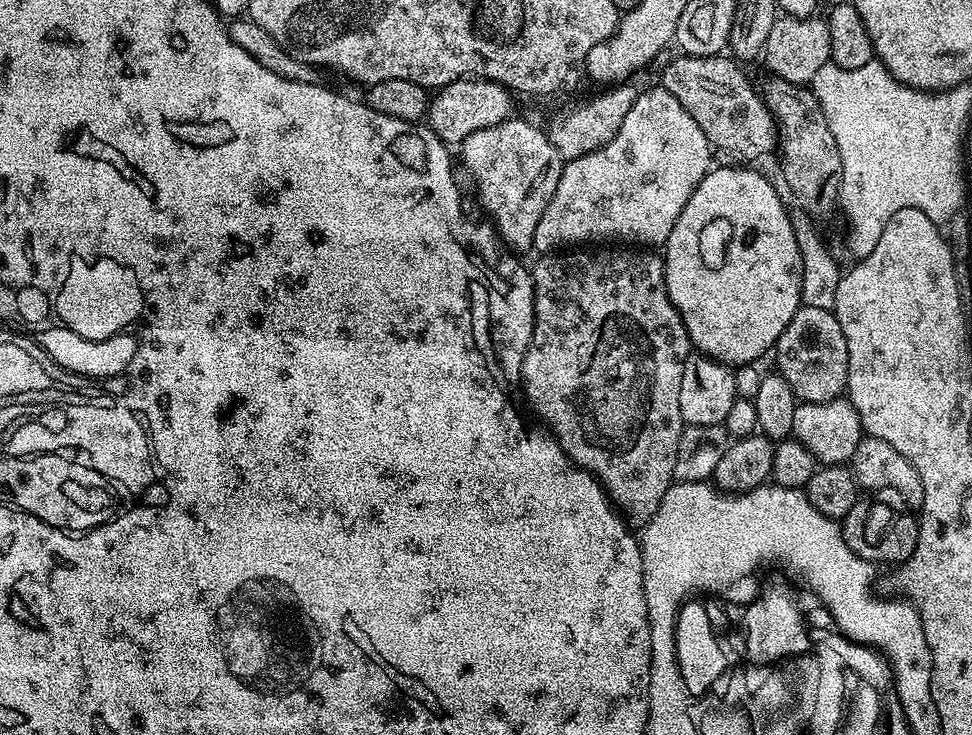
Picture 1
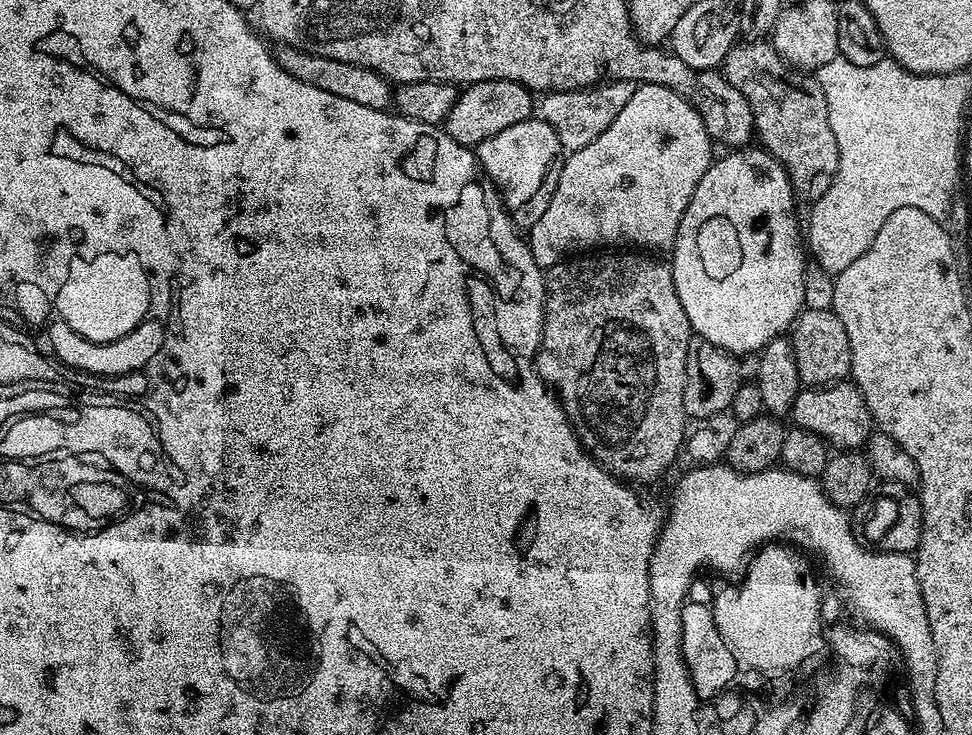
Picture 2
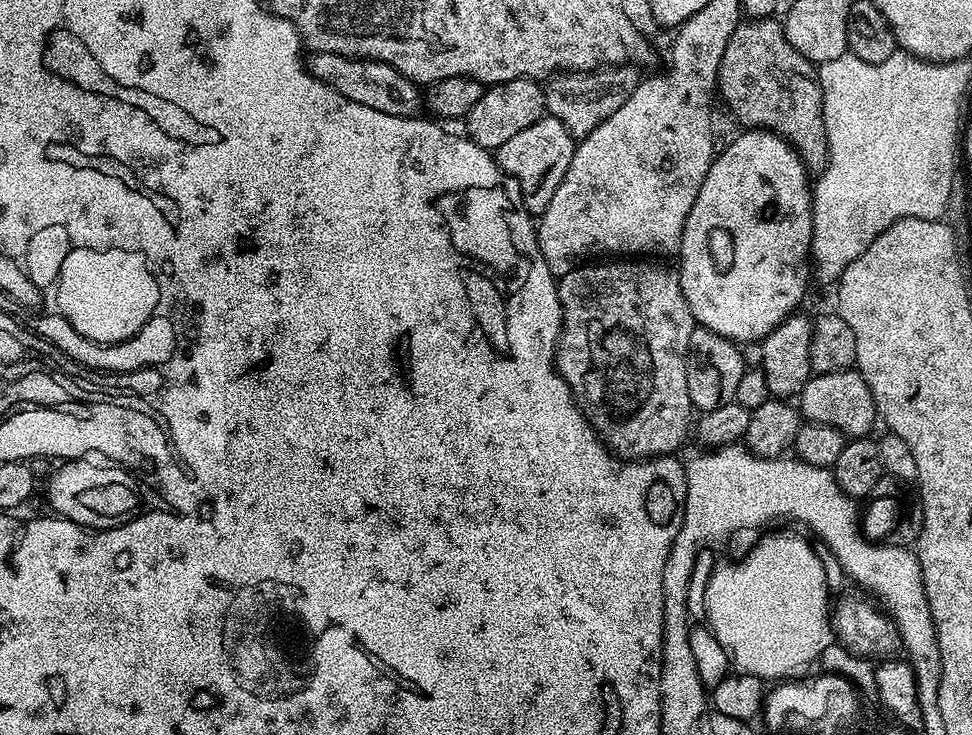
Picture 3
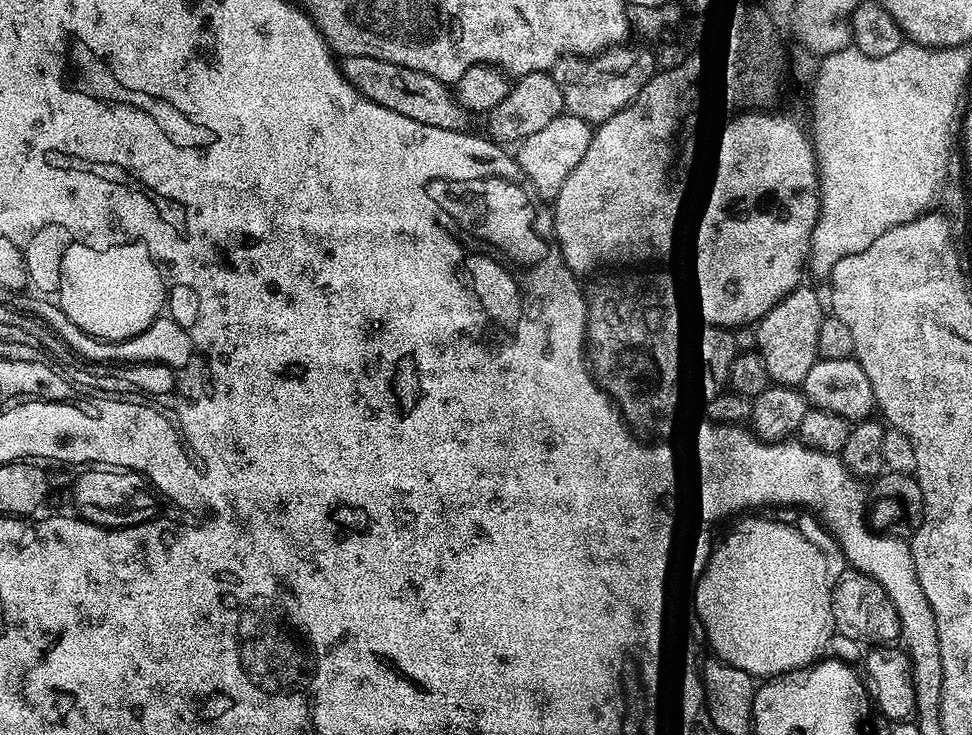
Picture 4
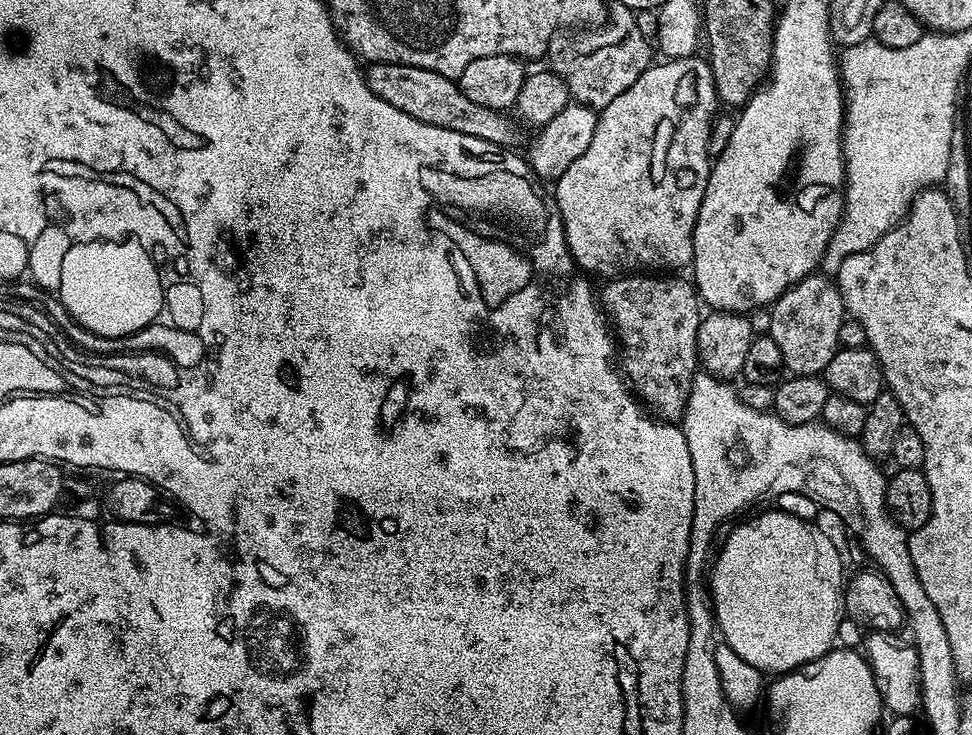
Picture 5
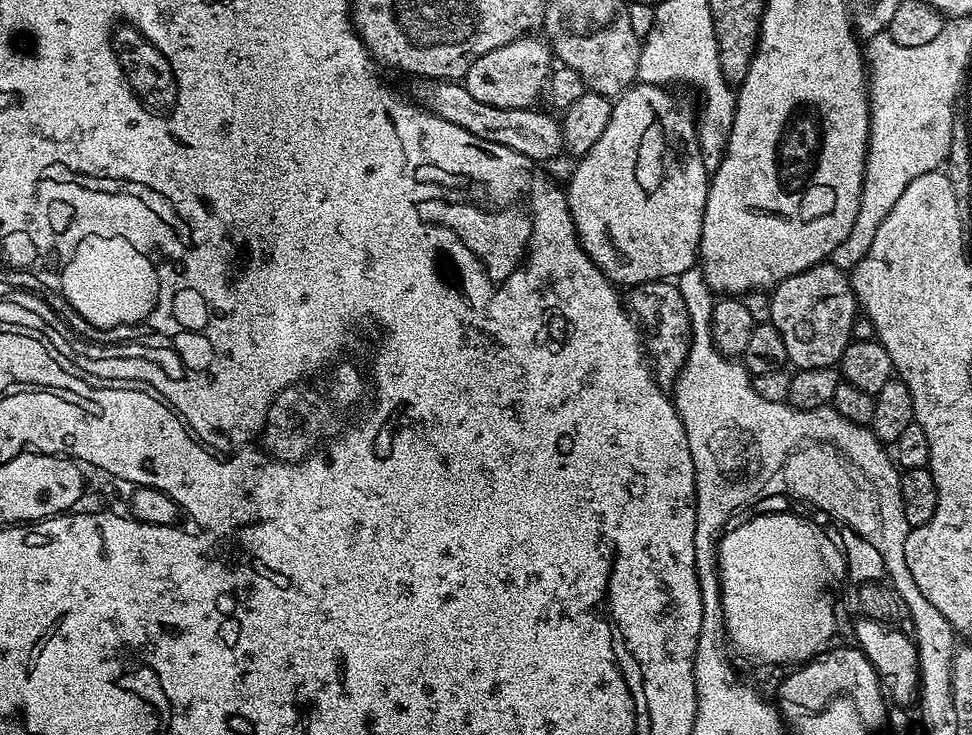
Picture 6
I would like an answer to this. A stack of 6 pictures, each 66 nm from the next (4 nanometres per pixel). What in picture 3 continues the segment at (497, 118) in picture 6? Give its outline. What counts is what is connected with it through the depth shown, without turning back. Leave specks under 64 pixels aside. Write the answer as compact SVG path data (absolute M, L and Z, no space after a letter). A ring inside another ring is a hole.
M309 51L306 56L306 67L310 75L326 82L342 98L350 98L350 102L358 102L361 106L370 106L370 110L382 110L382 114L415 117L422 108L422 88L406 74L402 74L394 66L377 60L350 58L342 54Z

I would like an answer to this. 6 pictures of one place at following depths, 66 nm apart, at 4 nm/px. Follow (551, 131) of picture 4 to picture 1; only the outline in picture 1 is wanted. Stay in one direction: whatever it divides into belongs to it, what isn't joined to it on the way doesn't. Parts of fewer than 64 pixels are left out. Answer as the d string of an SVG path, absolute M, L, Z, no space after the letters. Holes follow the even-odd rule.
M509 118L498 122L498 126L486 126L486 130L470 134L470 138L459 145L458 151L464 159L465 170L476 183L476 196L481 206L488 211L487 219L494 225L499 239L505 240L514 251L524 252L532 248L534 230L538 230L538 222L542 222L542 214L546 214L546 206L550 206L550 198L554 198L565 161L561 160L543 127L539 128L528 120L516 119Z

